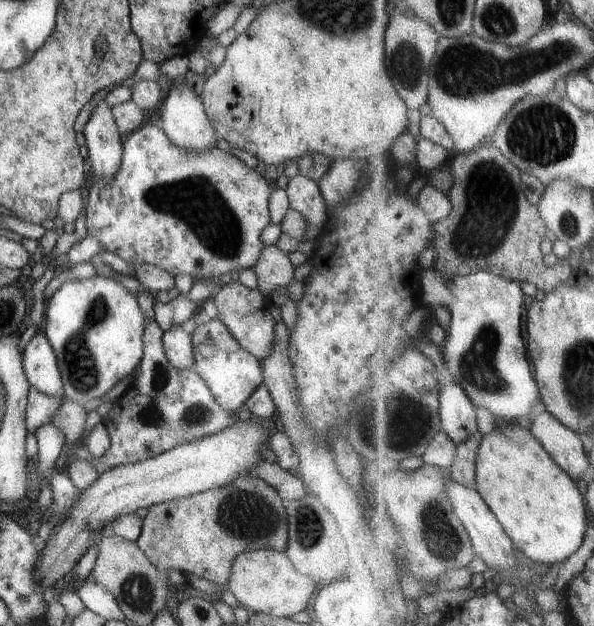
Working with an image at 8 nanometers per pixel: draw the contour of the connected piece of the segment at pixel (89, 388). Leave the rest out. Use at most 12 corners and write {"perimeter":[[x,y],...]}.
{"perimeter":[[63,282],[40,326],[62,395],[101,397],[138,365],[144,316],[119,282]]}

